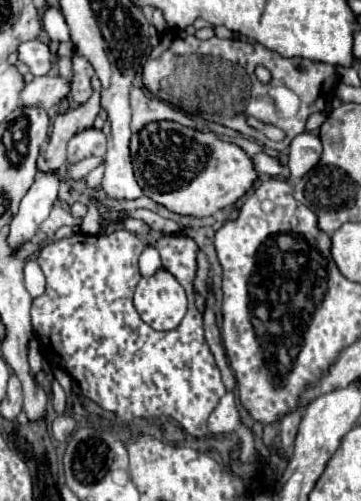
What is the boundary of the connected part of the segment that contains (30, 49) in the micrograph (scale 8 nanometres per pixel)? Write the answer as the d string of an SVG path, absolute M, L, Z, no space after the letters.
M30 40L30 42L20 44L18 60L30 68L32 76L44 76L52 68L52 52L48 44L40 40Z

